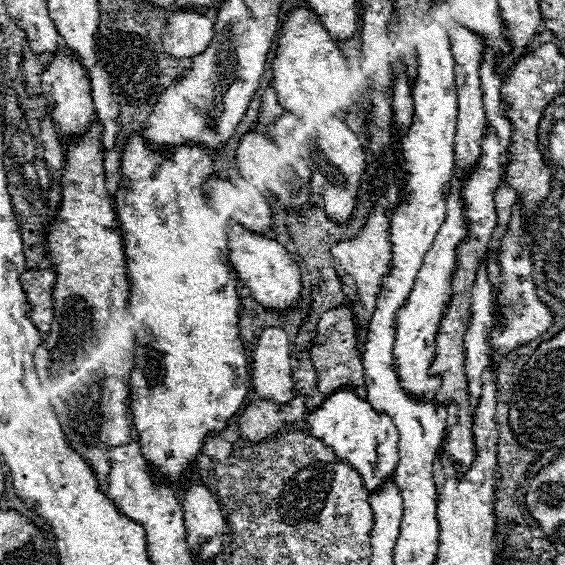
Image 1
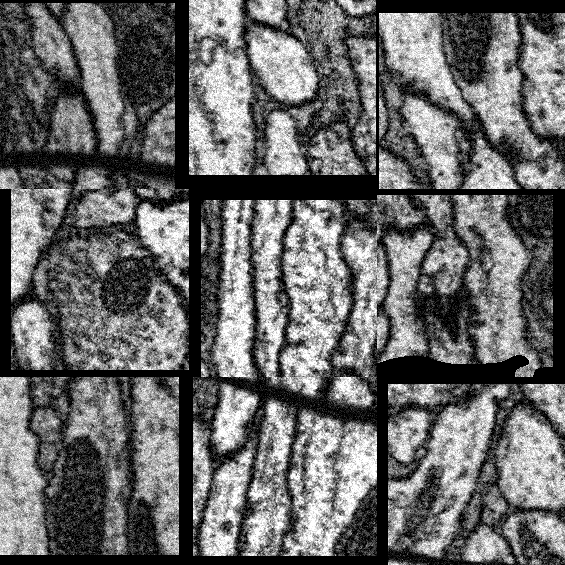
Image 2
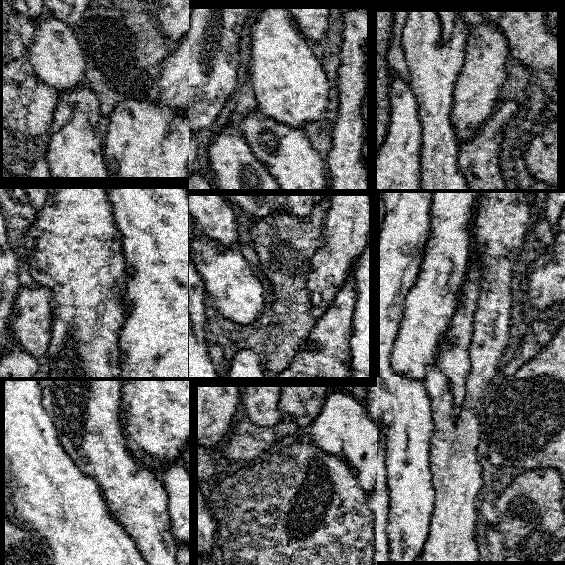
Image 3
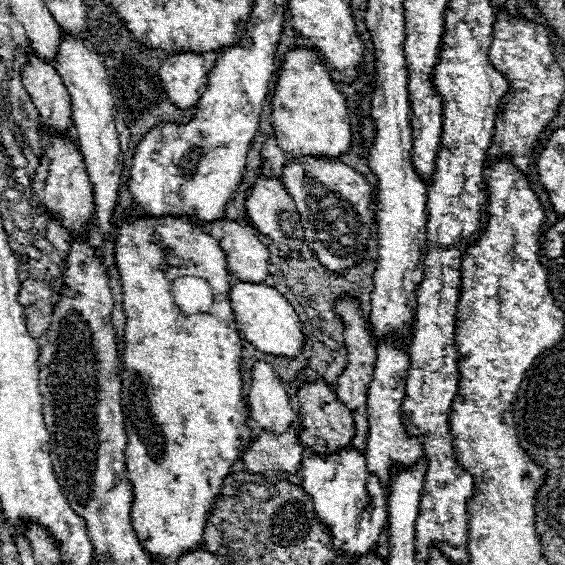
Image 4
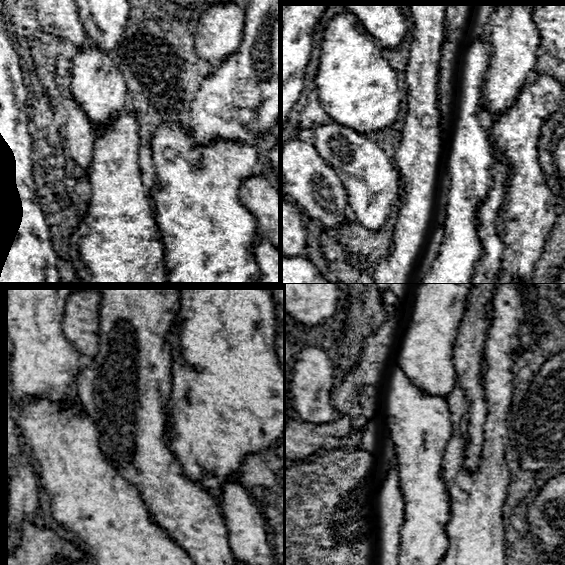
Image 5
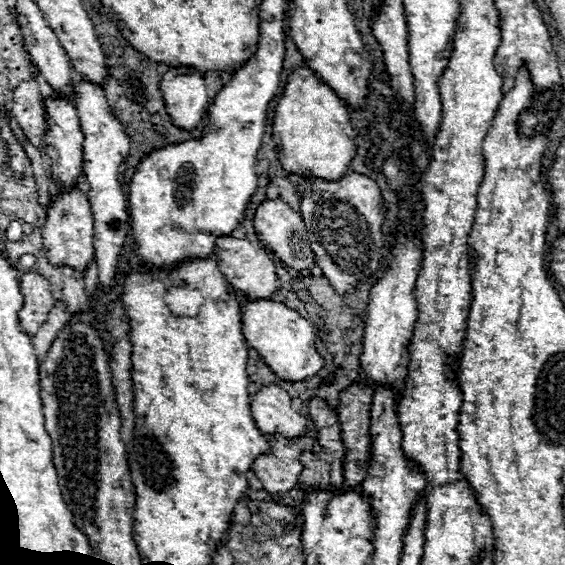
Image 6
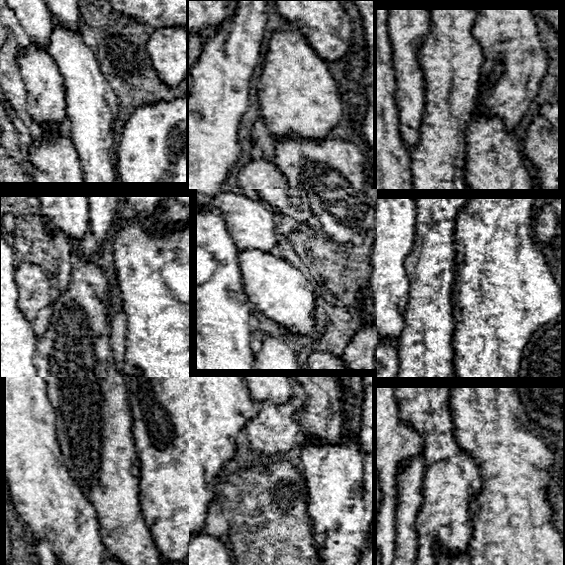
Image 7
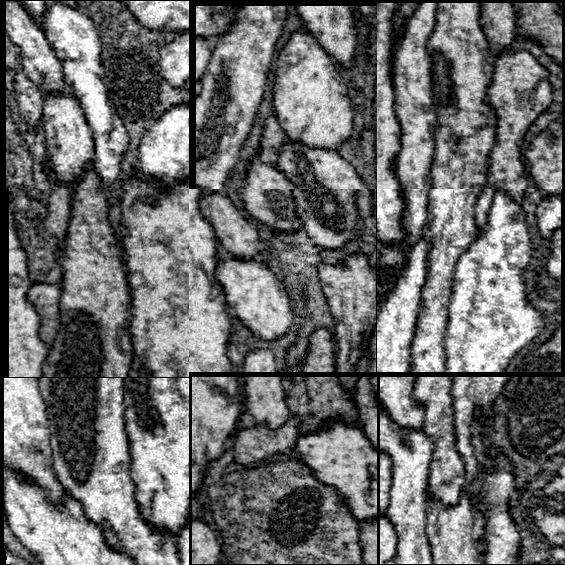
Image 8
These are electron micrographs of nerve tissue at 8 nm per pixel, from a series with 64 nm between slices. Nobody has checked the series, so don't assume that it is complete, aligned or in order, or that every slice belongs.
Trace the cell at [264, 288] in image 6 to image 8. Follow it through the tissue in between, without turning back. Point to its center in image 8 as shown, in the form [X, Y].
[239, 238]

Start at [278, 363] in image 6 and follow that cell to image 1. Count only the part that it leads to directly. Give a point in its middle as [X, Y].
[263, 265]

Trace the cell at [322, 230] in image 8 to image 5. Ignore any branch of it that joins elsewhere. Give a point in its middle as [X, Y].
[372, 184]

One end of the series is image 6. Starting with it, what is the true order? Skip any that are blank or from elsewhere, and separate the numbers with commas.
6, 7, 4, 2, 8, 1, 5, 3

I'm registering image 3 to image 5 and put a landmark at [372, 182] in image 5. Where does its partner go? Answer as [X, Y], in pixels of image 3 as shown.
[305, 183]

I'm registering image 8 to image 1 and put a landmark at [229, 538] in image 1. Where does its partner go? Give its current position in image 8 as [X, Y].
[222, 559]

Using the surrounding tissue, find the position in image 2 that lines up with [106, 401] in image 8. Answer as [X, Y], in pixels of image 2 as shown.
[109, 535]

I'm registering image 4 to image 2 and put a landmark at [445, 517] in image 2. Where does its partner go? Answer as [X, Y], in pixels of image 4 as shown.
[222, 155]

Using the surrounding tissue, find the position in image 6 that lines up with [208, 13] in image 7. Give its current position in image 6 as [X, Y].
[224, 41]

